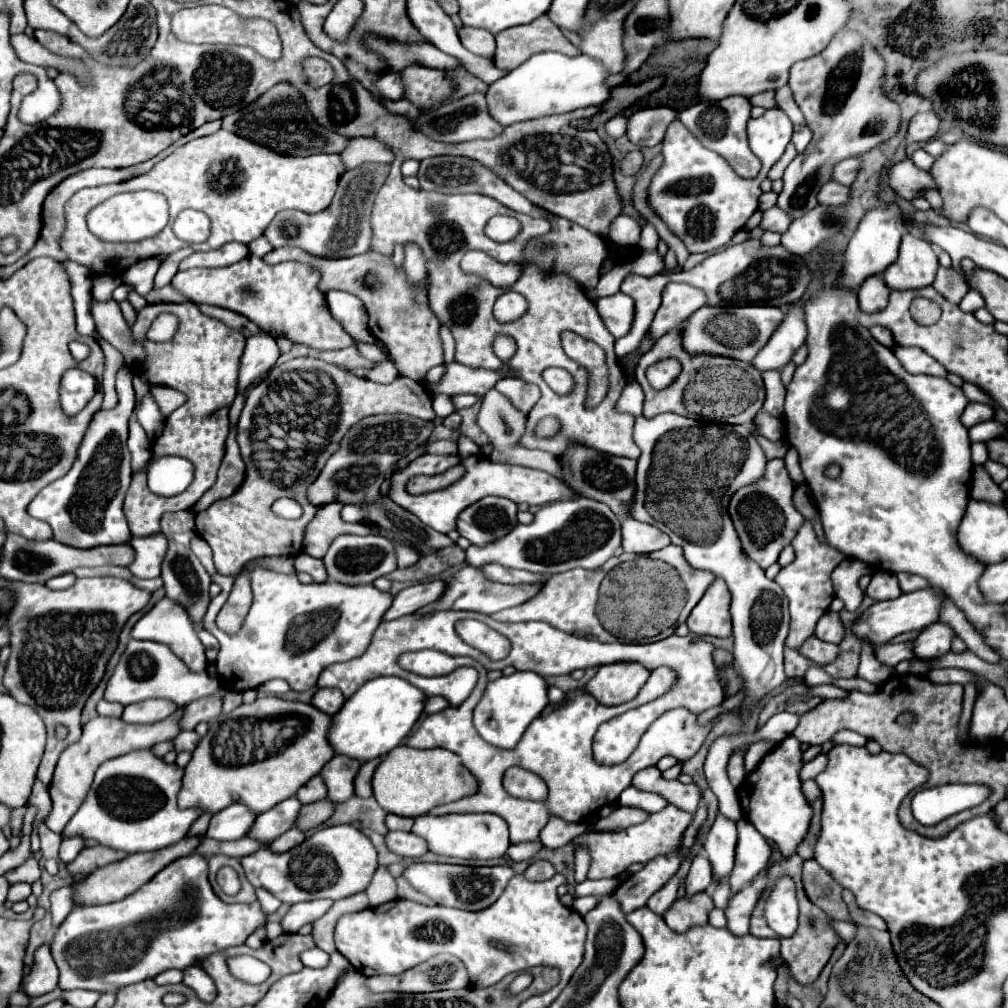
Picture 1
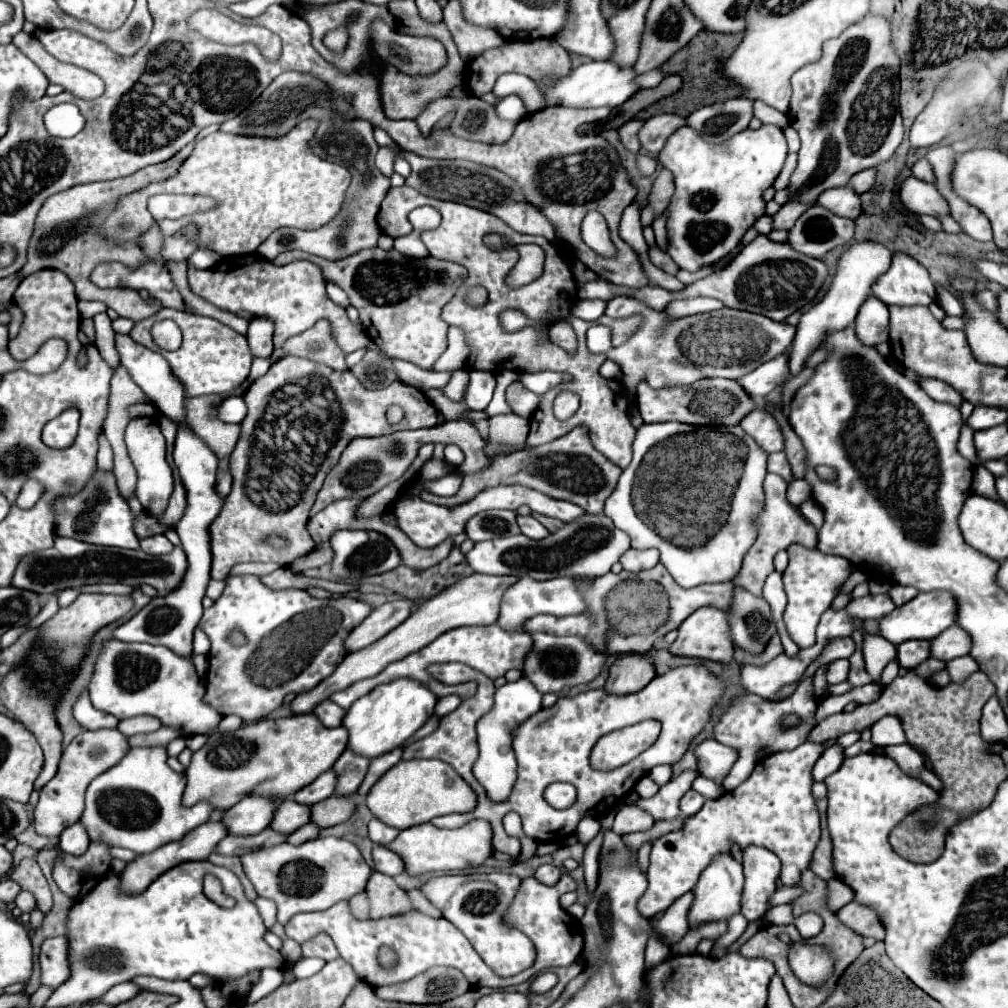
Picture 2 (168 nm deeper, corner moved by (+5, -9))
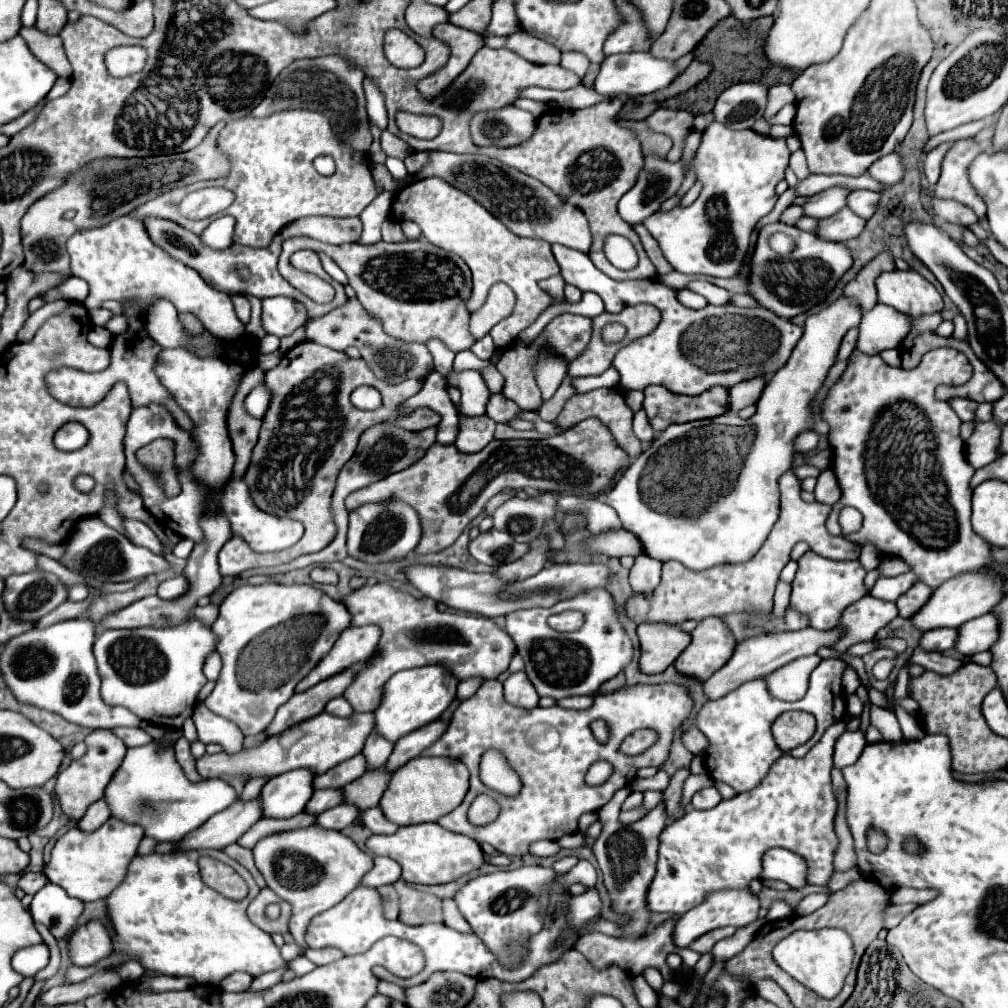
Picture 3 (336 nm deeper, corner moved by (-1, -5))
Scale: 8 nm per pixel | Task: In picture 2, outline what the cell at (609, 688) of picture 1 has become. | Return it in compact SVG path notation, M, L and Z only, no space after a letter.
M636 655L620 657L610 665L604 689L614 695L636 693L638 689L644 689L654 675L656 673L650 659L636 657Z

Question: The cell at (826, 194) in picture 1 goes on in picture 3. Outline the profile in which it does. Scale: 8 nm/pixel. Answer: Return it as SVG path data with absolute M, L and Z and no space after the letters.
M856 189L848 195L848 207L864 219L870 219L874 215L878 201L880 201L880 193L876 193L876 191Z

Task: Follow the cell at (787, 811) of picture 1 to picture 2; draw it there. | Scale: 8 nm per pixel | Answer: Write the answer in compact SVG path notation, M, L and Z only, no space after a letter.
M806 741L794 751L764 757L742 785L734 791L726 791L718 799L708 799L696 815L684 821L680 831L654 841L650 853L652 863L646 873L648 889L642 899L638 899L638 911L644 917L654 917L666 911L674 899L696 885L702 869L716 853L730 851L730 843L770 849L782 861L782 885L796 885L820 839L820 815L810 793L810 771L822 751L824 747L820 743Z

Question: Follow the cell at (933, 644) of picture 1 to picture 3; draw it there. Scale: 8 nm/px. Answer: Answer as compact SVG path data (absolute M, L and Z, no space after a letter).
M994 613L984 617L976 617L960 627L956 651L960 655L974 655L980 651L988 651L1000 633L1000 621L996 621Z

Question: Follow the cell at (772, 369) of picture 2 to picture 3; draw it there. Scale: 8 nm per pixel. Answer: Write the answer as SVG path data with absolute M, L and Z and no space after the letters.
M756 377L754 381L744 381L728 391L728 413L738 413L740 409L754 405L764 389L764 377Z

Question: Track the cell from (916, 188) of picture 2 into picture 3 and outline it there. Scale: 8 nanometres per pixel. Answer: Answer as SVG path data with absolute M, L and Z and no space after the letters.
M934 197L932 207L934 207L934 213L948 223L956 223L962 227L970 227L972 223L978 223L978 217L972 209L968 209L962 203L956 203L952 199L936 199Z

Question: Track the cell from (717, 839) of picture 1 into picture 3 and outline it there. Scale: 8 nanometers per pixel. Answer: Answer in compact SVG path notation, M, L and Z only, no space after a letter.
M728 889L728 891L718 891L718 893L712 893L708 895L708 899L700 905L696 905L694 909L690 909L688 913L684 913L676 925L674 925L674 931L672 931L672 941L676 947L688 947L694 939L698 939L702 933L708 933L712 929L718 929L718 927L726 927L726 925L732 925L732 927L746 927L754 921L760 919L758 915L760 911L760 905L758 905L758 897L754 897L748 889Z

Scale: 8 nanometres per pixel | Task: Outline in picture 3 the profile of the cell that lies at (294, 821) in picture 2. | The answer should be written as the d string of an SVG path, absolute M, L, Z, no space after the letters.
M318 789L318 791L314 791L312 799L308 801L306 811L314 813L314 815L320 815L322 811L340 805L342 799L344 799L342 789Z

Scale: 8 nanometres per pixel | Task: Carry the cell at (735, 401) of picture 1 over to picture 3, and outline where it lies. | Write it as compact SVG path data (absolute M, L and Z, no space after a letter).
M660 385L644 389L644 411L654 431L664 431L674 423L712 419L728 409L728 389L712 387L702 395L676 395Z

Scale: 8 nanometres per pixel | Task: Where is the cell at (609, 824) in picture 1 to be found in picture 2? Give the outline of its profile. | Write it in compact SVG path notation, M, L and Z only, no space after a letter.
M626 805L616 813L612 831L618 835L624 835L624 833L634 833L634 831L646 831L652 825L654 825L654 819L646 811L634 805Z

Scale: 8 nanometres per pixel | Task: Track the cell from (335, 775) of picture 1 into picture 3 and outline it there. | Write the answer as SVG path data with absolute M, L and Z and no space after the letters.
M372 733L368 739L366 739L366 745L362 749L362 755L366 757L368 761L368 769L380 769L386 765L390 753L394 749L394 743L388 741L386 737L380 737L380 733Z

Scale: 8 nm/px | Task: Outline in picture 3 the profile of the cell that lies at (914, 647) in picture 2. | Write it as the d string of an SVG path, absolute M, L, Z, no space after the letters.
M956 629L926 631L920 639L920 647L926 651L948 651L952 645L956 645Z

